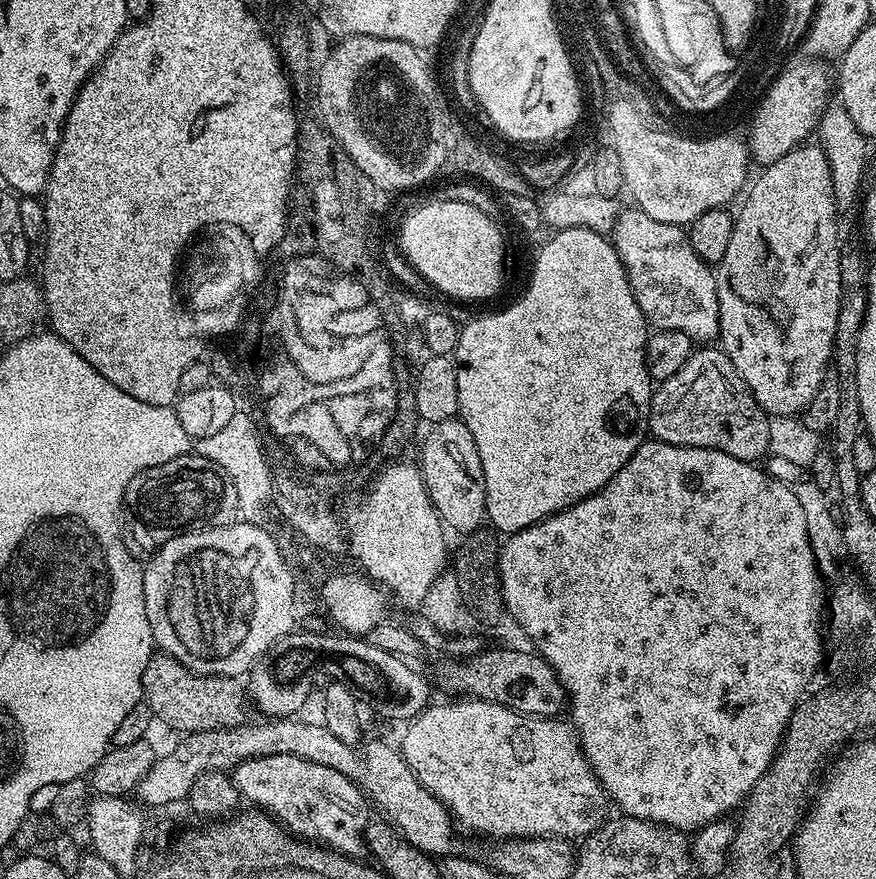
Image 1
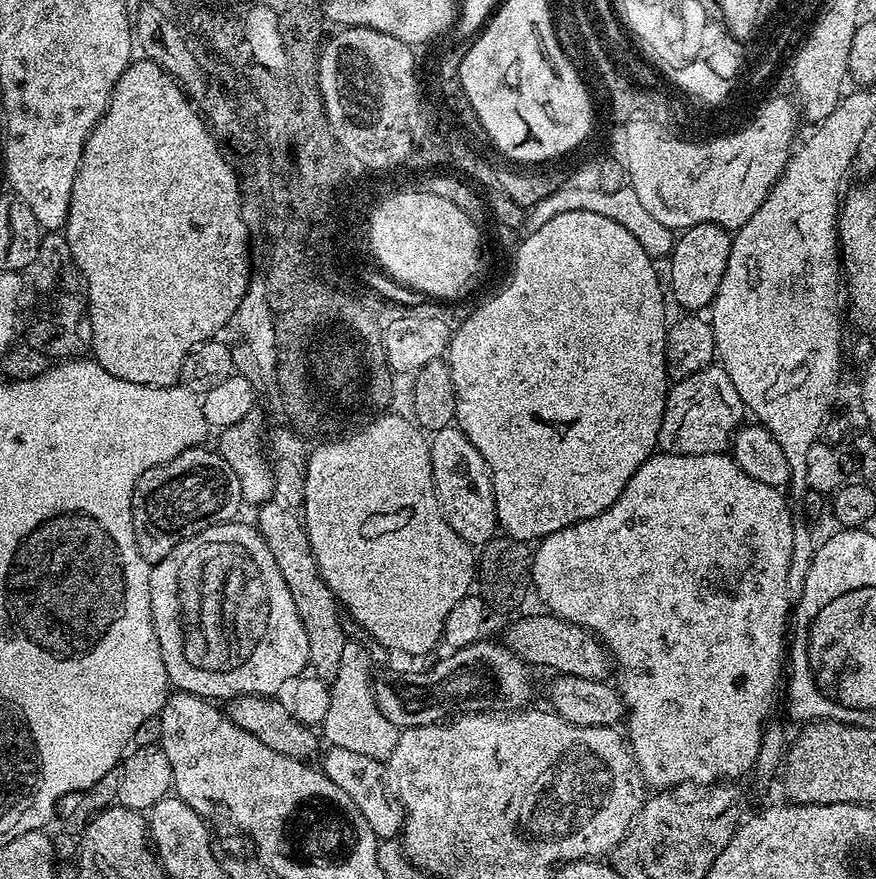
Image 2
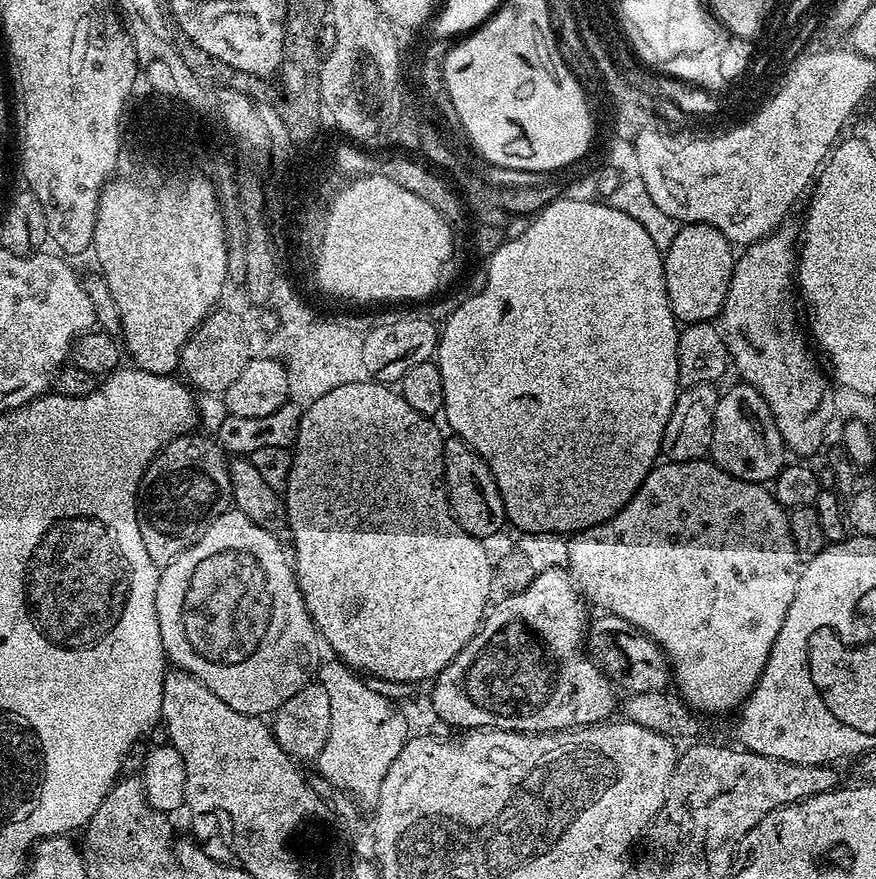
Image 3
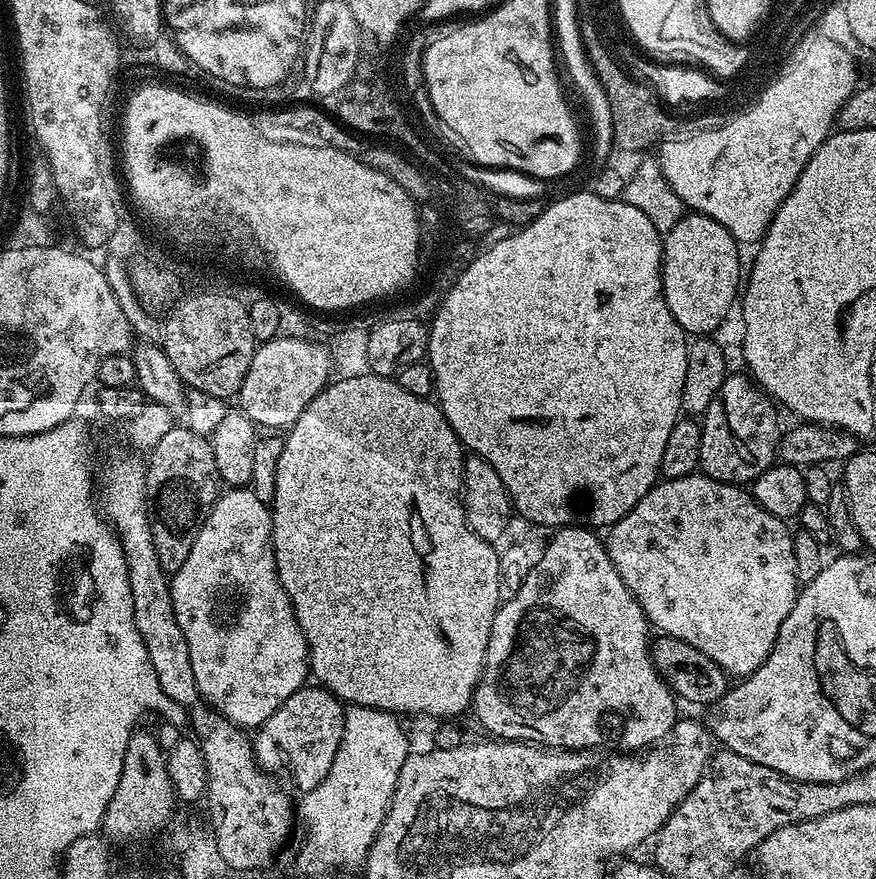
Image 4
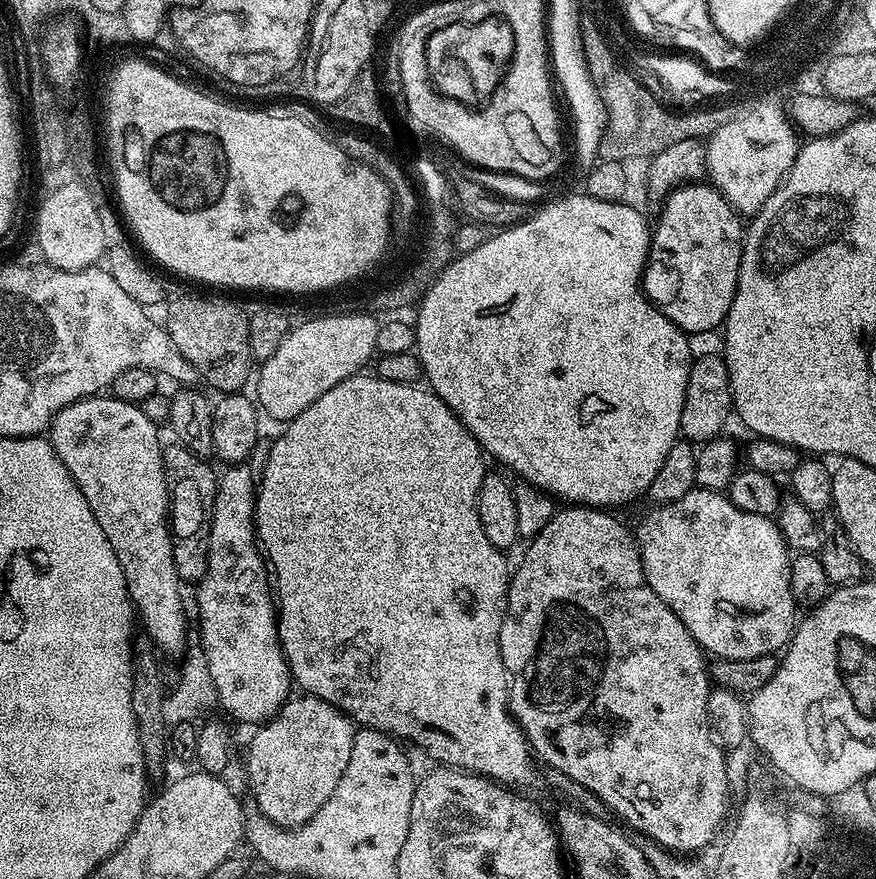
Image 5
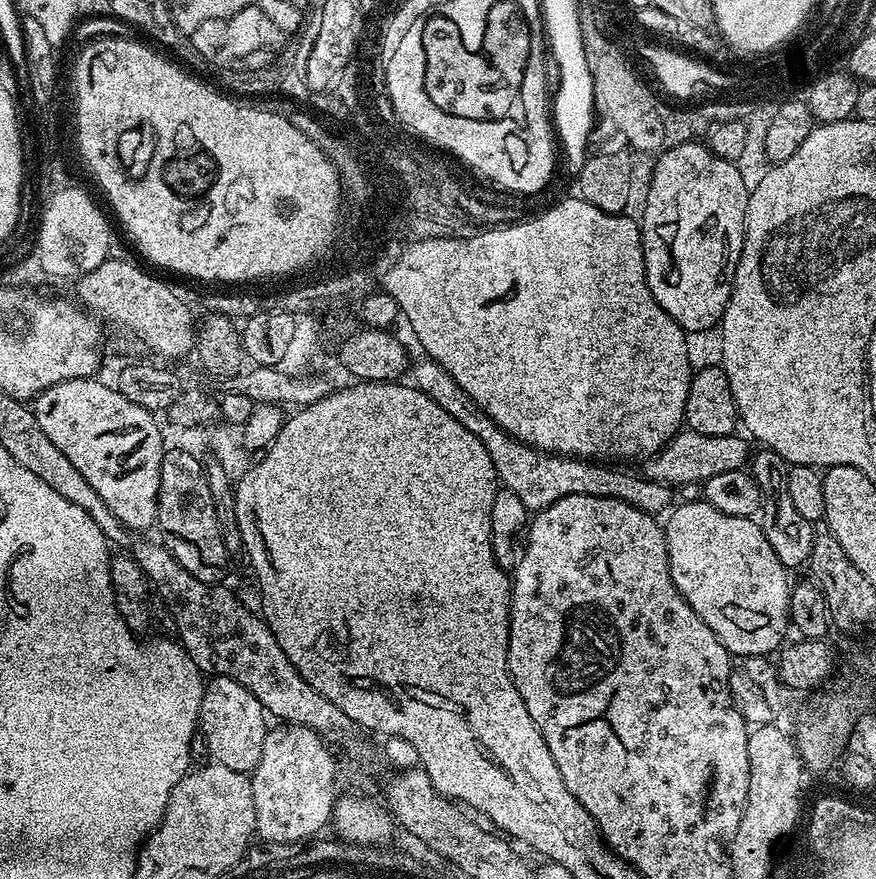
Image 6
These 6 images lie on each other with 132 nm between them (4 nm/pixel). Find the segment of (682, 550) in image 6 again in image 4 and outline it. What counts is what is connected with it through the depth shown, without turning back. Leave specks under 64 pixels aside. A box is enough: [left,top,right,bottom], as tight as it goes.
[606,474,798,678]

